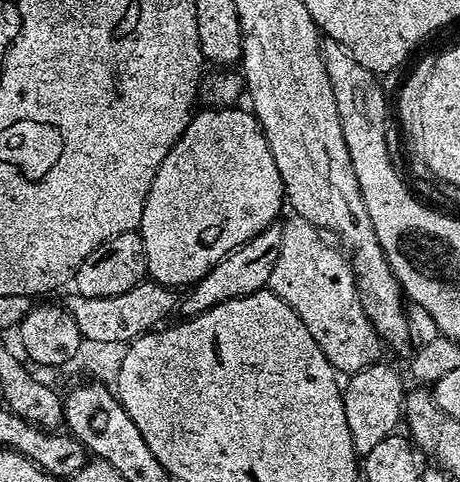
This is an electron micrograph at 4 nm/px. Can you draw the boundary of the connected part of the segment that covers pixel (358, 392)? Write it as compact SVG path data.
M377 360L364 370L351 375L343 383L344 411L346 424L350 428L352 447L357 455L363 456L377 444L382 444L401 425L402 411L406 397L406 385L400 379L400 374L392 366L387 366L384 360Z

